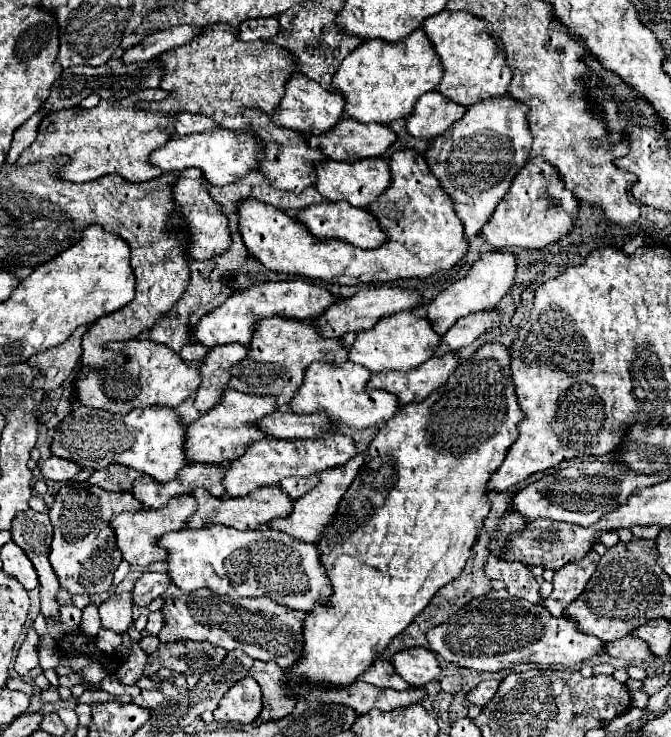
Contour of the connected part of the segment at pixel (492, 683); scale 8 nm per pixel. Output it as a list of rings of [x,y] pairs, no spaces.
[[[486,680],[486,682],[480,682],[480,686],[468,694],[470,704],[486,706],[486,702],[490,702],[490,698],[494,698],[494,694],[498,692],[498,686],[500,686],[500,680]]]

